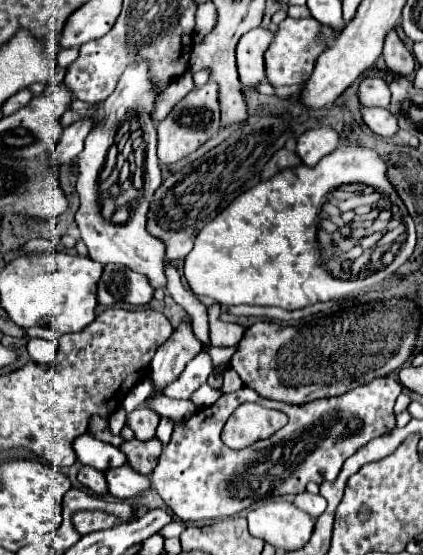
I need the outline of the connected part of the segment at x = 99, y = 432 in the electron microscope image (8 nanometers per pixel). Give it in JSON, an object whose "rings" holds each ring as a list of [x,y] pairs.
{"rings":[[[92,419],[92,421],[90,421],[90,431],[92,431],[92,435],[94,435],[96,439],[104,441],[104,443],[110,443],[110,445],[118,447],[118,445],[122,443],[122,439],[116,437],[116,435],[112,435],[112,433],[110,433],[110,427],[98,427],[98,423],[104,423],[104,419]]]}

